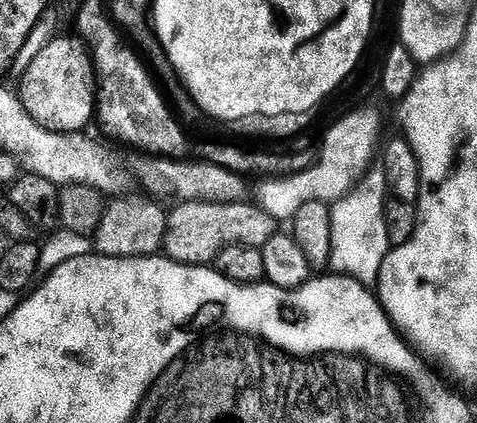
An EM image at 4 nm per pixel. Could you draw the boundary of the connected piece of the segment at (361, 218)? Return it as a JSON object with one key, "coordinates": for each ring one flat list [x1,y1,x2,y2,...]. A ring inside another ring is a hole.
{"coordinates":[[369,168,356,188,331,206,329,215,331,268,337,274,352,277,369,287,379,282,380,268,390,248,388,217,384,214,384,193,386,197,388,192,388,180,383,168]]}

